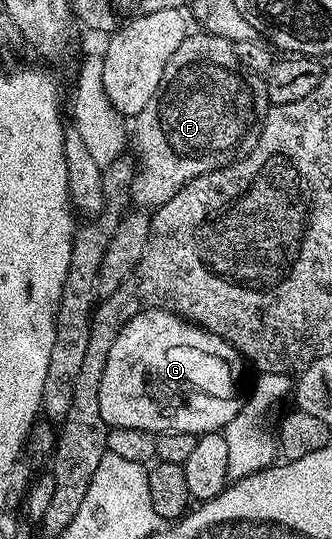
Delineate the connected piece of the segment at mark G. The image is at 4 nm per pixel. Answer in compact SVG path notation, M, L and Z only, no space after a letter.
M145 309L140 311L114 337L102 381L96 396L102 421L109 428L146 429L153 433L177 431L202 436L211 431L223 432L230 421L242 409L242 395L236 388L236 375L232 372L232 358L237 358L235 347L218 337L197 327L196 324L181 319L173 311Z

